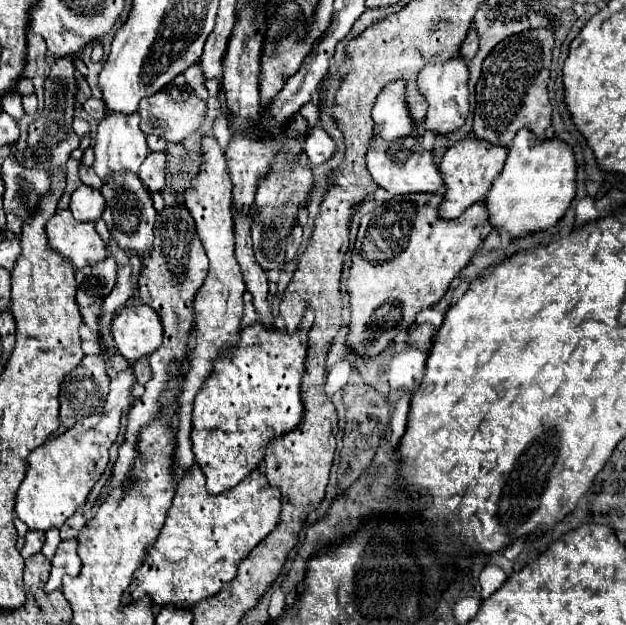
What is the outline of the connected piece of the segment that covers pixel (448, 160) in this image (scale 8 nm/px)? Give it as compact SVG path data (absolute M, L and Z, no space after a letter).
M473 135L453 143L445 155L443 155L443 161L441 161L441 175L443 175L443 181L445 181L445 199L439 207L439 213L443 219L455 219L459 217L471 203L475 201L481 201L487 191L491 189L491 183L493 179L501 173L503 165L505 165L505 159L507 159L507 147L501 147L501 145L493 145L493 143L487 143L483 139L475 139Z

